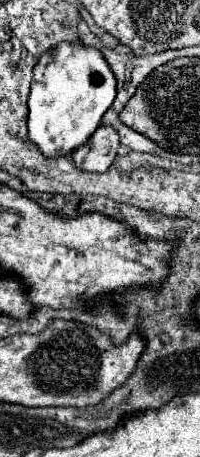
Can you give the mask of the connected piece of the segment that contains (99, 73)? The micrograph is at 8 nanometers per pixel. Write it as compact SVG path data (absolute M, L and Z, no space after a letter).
M61 42L49 48L33 68L31 94L29 94L29 138L39 146L45 156L61 156L83 146L89 136L101 126L103 114L115 100L115 76L97 48L83 46L79 42Z

